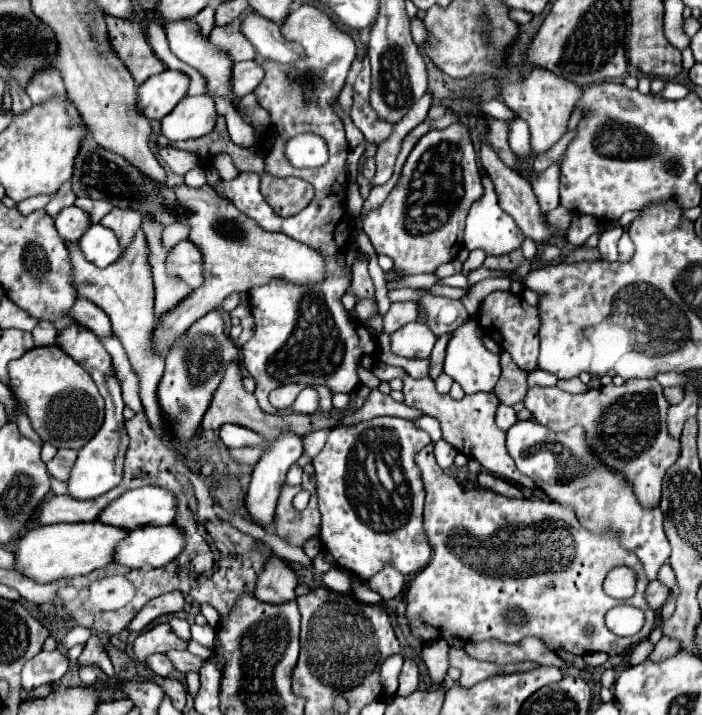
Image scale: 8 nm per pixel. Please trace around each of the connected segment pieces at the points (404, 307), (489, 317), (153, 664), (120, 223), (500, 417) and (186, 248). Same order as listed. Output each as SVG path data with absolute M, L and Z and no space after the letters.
M404 301L404 303L392 303L390 311L383 316L383 331L377 339L378 341L386 341L390 345L390 334L396 329L404 327L410 321L418 319L418 303L414 301Z
M492 291L482 303L476 313L476 321L482 327L486 335L490 335L502 351L508 351L512 361L524 369L526 373L532 373L538 369L536 357L538 357L538 329L540 329L540 313L536 307L528 305L522 295L514 295L510 291Z
M152 655L152 659L148 659L146 665L160 677L168 677L174 671L174 665L166 655Z
M114 207L108 215L102 217L100 223L104 227L110 227L116 233L116 237L120 239L122 247L126 249L128 243L132 241L132 235L140 229L140 219L142 219L140 211L136 211L132 207L126 207L126 209Z
M500 405L498 407L498 413L496 413L496 425L502 429L502 431L508 431L514 423L516 423L516 413L512 407L508 405Z
M180 241L168 255L168 271L174 271L192 289L198 289L204 283L202 251L192 241Z

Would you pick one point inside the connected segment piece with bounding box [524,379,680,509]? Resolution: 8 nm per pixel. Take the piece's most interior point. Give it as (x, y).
(626, 427)

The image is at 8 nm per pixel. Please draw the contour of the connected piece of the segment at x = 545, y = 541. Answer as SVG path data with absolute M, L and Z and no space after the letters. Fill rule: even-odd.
M434 443L424 447L416 455L416 463L422 471L422 481L426 487L424 533L432 547L430 563L410 581L406 591L406 621L416 641L430 643L438 639L456 637L460 641L498 639L504 643L518 643L528 635L536 635L546 639L546 643L554 651L566 649L574 655L604 651L608 655L618 655L650 635L650 629L656 625L656 613L650 611L650 607L644 601L644 589L648 585L648 579L640 567L638 557L622 547L620 537L616 533L588 531L580 523L572 507L554 501L510 499L484 489L466 491L456 483L454 477L446 475L438 467L432 447ZM614 567L628 567L636 573L636 593L632 599L628 599L628 605L642 609L646 615L646 623L642 631L638 631L632 637L614 635L604 623L604 617L612 607L626 603L608 597L602 589L604 577ZM548 583L554 583L554 589L550 589ZM514 607L522 609L530 617L526 625L510 627L506 623L506 611Z

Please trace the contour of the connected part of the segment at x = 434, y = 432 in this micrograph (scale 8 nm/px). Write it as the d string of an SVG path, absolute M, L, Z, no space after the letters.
M420 415L420 417L418 417L418 419L414 419L412 423L414 423L414 427L418 427L418 429L426 431L433 442L442 438L440 423L434 417L430 417L430 415Z

